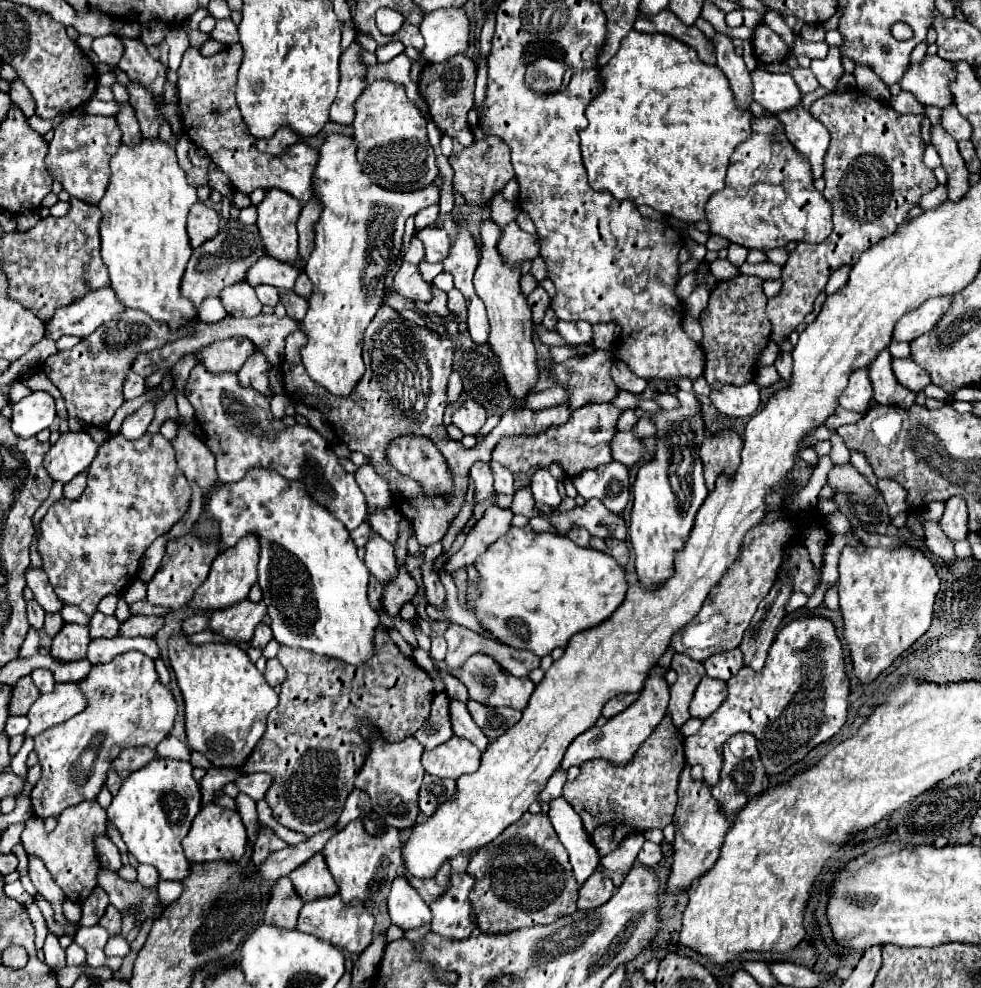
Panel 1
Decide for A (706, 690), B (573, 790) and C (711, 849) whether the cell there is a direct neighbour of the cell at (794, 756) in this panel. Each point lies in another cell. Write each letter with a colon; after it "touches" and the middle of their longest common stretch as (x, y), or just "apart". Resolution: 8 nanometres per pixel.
A: touches (721, 703)
B: touches (683, 750)
C: touches (707, 785)

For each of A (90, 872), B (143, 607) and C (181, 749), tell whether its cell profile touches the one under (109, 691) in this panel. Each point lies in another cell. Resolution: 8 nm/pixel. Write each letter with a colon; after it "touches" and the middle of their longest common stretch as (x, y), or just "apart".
A: touches (75, 805)
B: apart
C: touches (160, 741)

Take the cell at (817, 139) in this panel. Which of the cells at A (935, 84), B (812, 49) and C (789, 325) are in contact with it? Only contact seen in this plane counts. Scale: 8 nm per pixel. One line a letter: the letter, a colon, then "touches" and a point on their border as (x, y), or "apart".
A: apart
B: apart
C: touches (829, 138)

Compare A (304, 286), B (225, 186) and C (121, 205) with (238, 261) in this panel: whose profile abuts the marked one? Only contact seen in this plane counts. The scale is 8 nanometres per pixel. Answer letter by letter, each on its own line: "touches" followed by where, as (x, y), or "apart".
A: apart
B: apart
C: touches (181, 281)

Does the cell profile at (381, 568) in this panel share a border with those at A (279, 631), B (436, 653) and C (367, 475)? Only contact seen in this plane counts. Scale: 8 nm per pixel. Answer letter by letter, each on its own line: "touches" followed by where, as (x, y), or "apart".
A: touches (366, 566)
B: apart
C: apart

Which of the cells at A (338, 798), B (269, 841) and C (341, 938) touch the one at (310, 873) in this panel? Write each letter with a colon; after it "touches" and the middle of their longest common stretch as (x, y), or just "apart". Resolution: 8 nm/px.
A: apart
B: apart
C: touches (320, 897)

